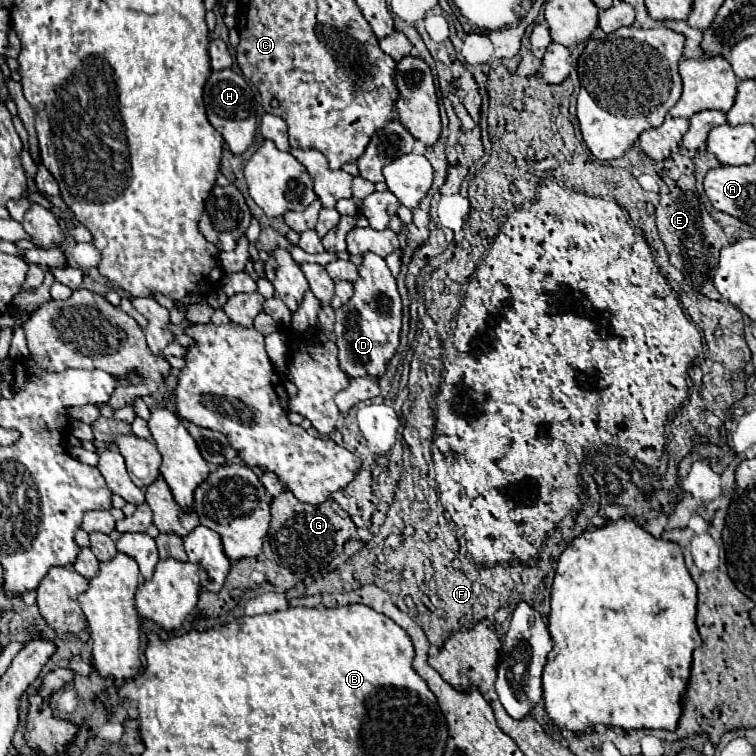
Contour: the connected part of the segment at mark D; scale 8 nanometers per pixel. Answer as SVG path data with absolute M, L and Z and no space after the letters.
M366 253L364 255L364 263L360 265L360 277L358 281L354 281L354 297L342 307L342 317L338 317L338 309L336 309L336 345L338 345L338 361L340 361L340 369L356 379L356 377L364 377L370 375L372 379L380 379L386 373L386 363L392 359L392 355L398 349L400 343L400 327L402 327L402 301L396 289L396 279L392 277L386 261L374 253Z

